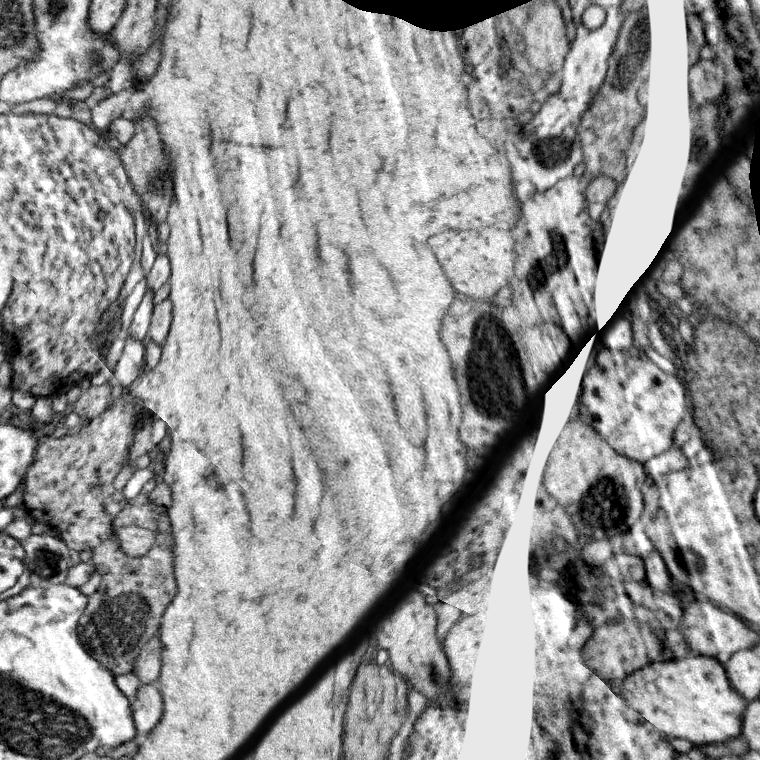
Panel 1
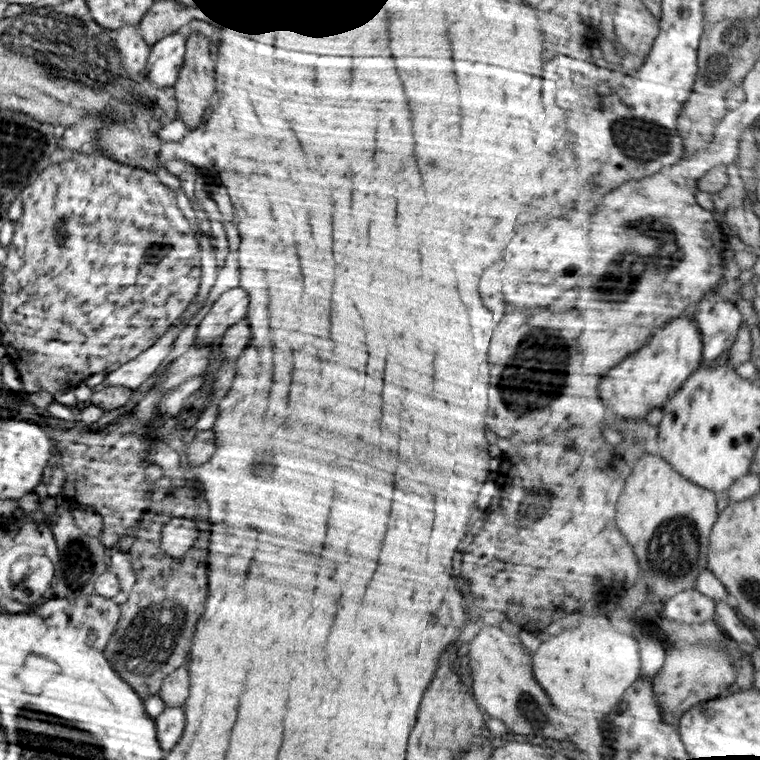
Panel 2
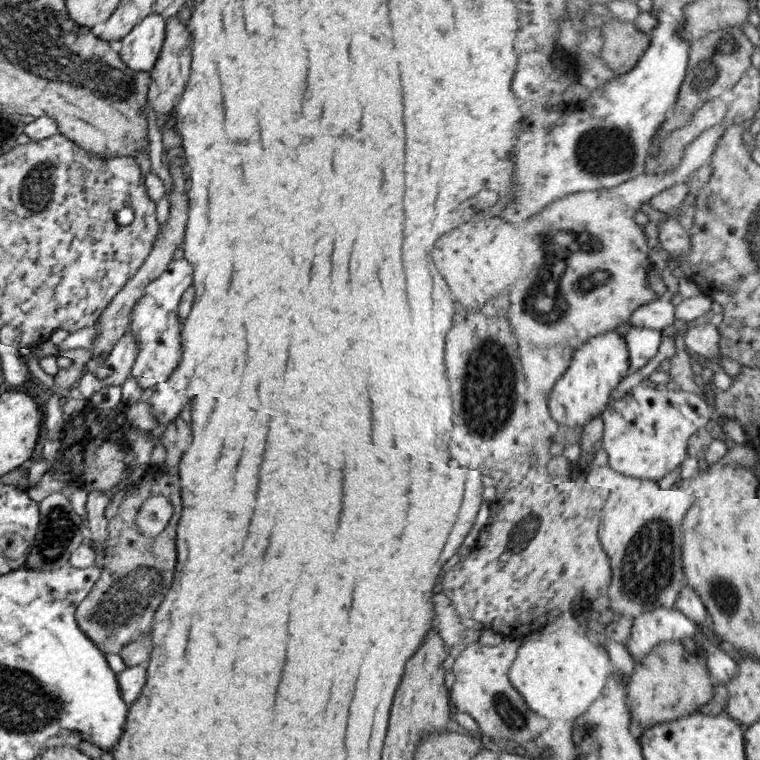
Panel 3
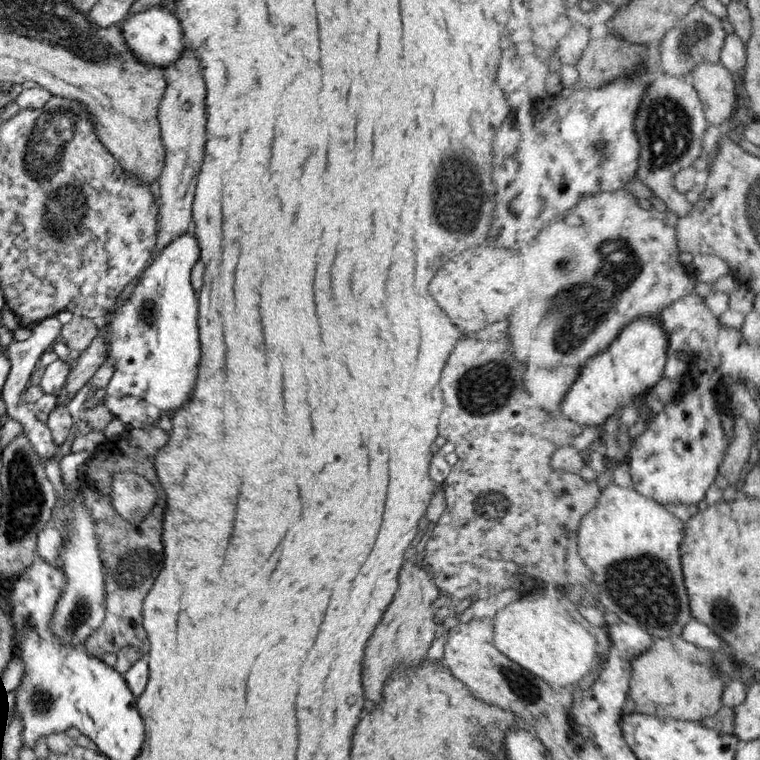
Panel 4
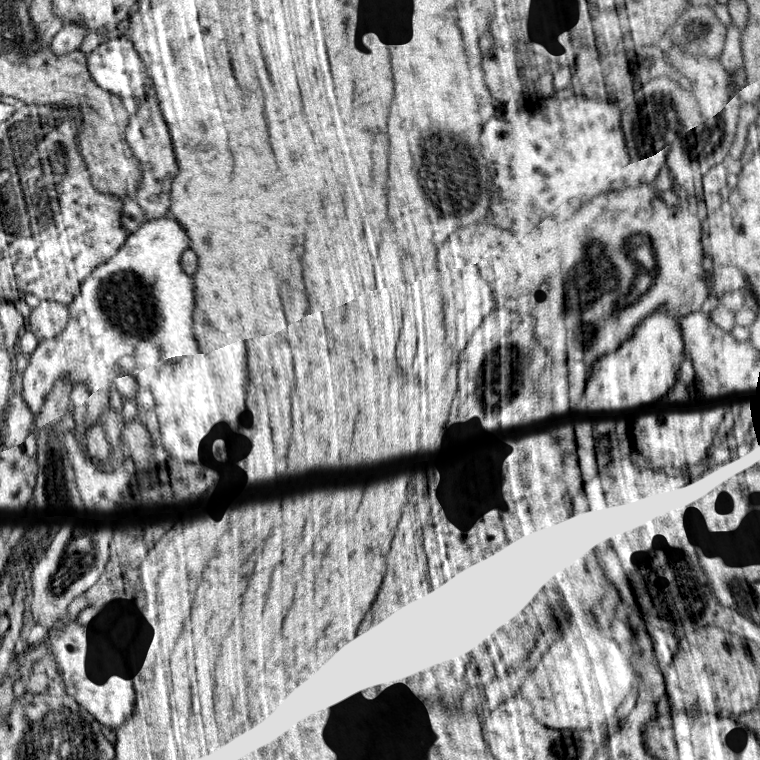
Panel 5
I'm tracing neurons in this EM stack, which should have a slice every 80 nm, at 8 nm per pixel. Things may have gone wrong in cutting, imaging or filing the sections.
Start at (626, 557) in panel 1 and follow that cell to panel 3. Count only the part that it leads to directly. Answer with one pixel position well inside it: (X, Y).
(650, 630)

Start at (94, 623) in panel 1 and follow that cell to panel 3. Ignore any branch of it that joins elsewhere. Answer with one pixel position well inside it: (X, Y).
(139, 568)

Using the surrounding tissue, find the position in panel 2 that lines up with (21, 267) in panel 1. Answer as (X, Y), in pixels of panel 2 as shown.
(44, 313)

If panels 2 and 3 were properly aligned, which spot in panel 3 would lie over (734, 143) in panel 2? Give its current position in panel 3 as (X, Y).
(699, 160)

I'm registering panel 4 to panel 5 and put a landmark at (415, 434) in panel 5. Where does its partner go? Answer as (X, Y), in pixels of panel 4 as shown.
(404, 428)

